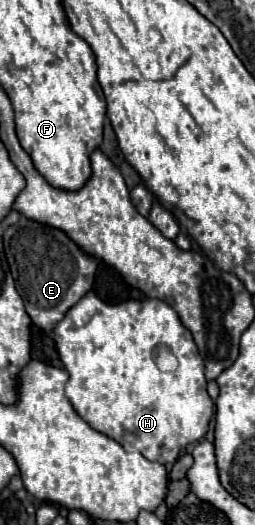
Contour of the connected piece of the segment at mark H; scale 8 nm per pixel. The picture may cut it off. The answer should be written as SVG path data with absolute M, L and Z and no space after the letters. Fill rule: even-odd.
M90 290L54 326L54 342L58 356L70 374L66 396L74 410L94 430L120 442L128 452L140 452L148 460L172 464L188 444L204 438L214 412L214 402L206 392L204 360L198 354L190 330L164 300L144 298L108 304ZM164 356L174 356L176 366L160 366L158 358L164 360Z

